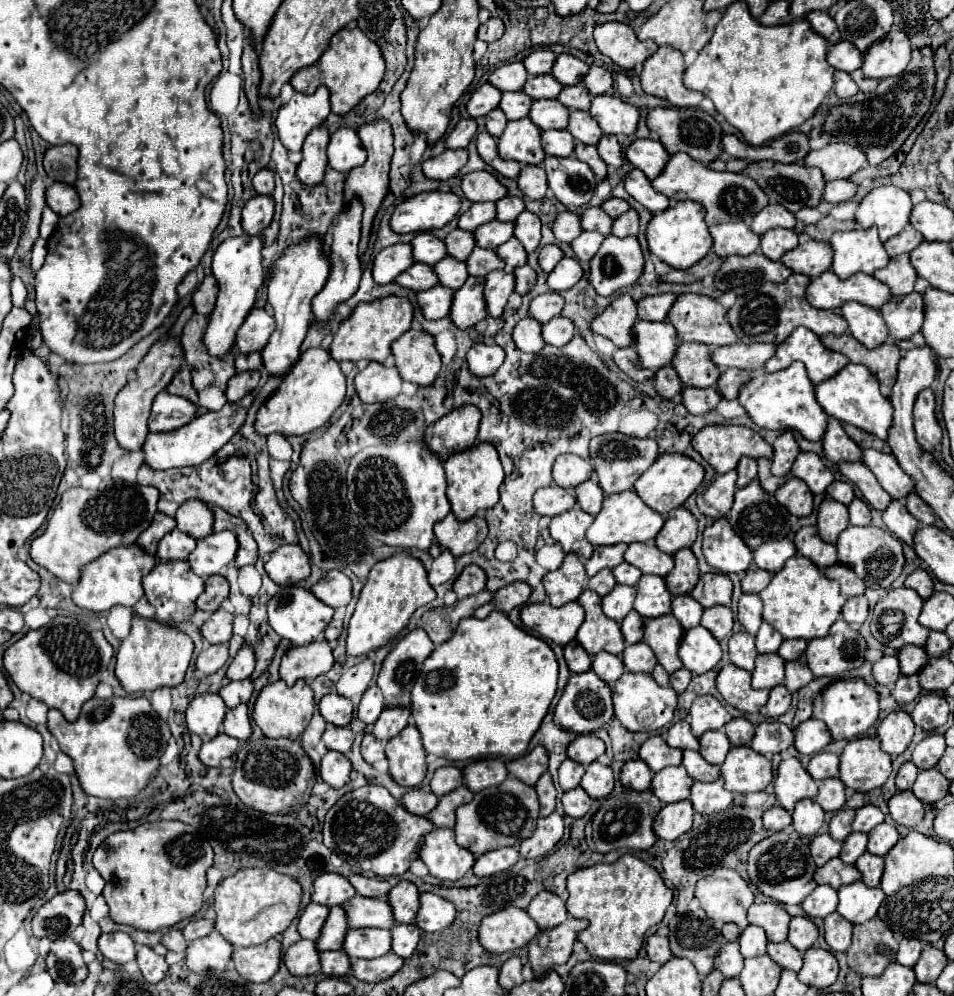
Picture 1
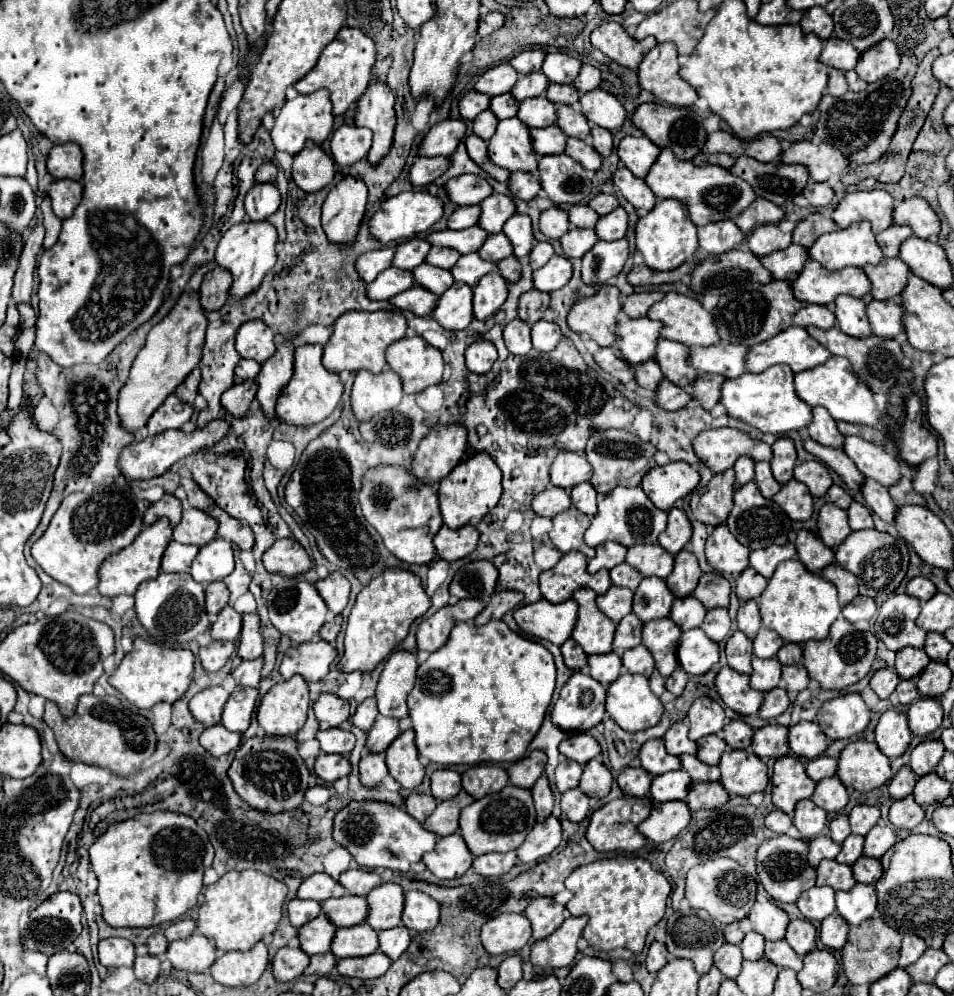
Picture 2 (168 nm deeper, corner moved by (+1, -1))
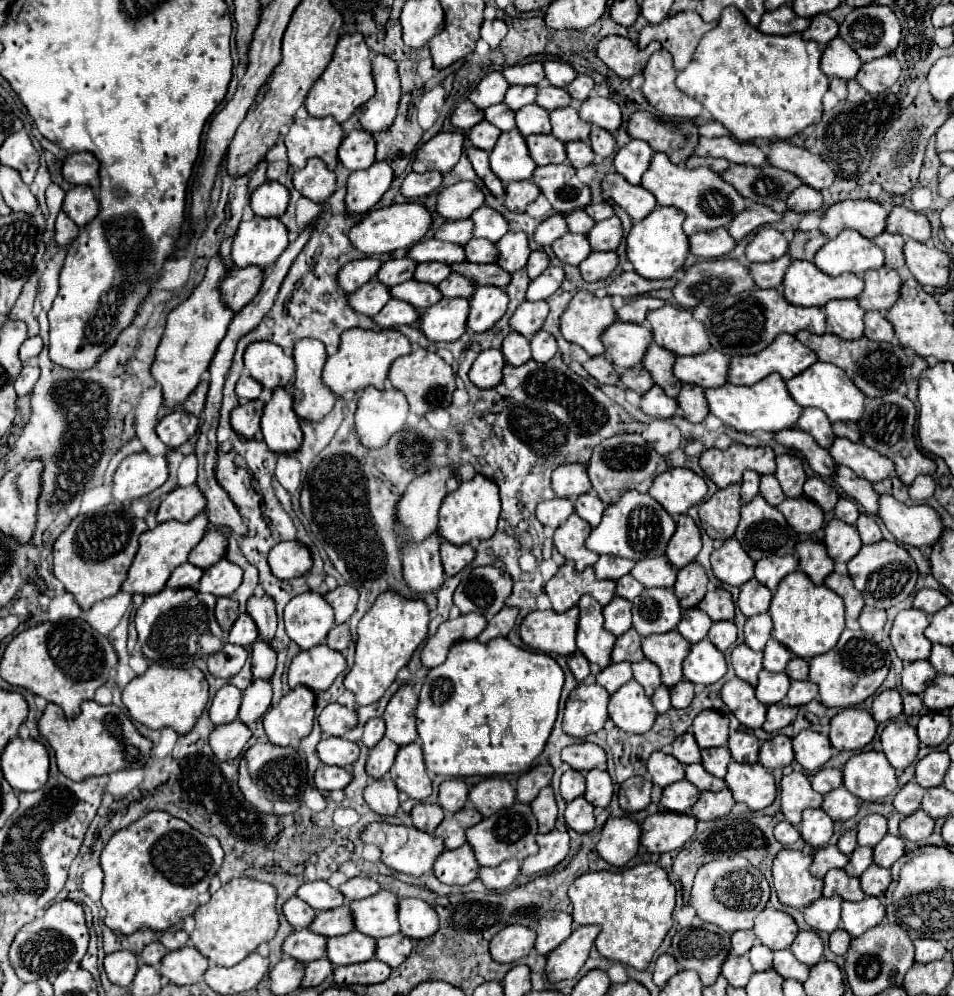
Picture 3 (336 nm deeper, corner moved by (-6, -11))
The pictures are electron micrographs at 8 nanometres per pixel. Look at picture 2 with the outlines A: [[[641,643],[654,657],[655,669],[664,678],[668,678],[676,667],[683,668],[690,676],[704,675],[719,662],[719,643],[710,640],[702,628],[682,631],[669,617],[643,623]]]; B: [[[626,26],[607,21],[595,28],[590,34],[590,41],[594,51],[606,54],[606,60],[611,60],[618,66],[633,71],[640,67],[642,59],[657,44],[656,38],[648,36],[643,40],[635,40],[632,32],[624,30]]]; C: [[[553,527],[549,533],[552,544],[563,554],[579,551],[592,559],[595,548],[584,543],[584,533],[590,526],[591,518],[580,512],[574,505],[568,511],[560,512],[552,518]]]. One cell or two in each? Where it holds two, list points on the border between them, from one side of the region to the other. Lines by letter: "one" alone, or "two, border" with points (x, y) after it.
A: two, border (682, 631), (678, 638), (676, 651), (676, 659), (679, 666)
B: one
C: one

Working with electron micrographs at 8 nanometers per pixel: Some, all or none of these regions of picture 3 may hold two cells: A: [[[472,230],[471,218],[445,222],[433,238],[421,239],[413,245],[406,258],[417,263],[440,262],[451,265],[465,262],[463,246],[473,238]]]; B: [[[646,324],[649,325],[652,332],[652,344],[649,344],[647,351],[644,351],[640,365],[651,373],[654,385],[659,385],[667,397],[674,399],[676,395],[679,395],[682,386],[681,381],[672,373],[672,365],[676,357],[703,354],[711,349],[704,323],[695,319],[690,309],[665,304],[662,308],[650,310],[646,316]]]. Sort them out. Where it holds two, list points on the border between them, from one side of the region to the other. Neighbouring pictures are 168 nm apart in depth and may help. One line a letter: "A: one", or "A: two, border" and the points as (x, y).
A: two, border (433, 237), (448, 242), (462, 246)
B: two, border (652, 343), (660, 345), (676, 356)

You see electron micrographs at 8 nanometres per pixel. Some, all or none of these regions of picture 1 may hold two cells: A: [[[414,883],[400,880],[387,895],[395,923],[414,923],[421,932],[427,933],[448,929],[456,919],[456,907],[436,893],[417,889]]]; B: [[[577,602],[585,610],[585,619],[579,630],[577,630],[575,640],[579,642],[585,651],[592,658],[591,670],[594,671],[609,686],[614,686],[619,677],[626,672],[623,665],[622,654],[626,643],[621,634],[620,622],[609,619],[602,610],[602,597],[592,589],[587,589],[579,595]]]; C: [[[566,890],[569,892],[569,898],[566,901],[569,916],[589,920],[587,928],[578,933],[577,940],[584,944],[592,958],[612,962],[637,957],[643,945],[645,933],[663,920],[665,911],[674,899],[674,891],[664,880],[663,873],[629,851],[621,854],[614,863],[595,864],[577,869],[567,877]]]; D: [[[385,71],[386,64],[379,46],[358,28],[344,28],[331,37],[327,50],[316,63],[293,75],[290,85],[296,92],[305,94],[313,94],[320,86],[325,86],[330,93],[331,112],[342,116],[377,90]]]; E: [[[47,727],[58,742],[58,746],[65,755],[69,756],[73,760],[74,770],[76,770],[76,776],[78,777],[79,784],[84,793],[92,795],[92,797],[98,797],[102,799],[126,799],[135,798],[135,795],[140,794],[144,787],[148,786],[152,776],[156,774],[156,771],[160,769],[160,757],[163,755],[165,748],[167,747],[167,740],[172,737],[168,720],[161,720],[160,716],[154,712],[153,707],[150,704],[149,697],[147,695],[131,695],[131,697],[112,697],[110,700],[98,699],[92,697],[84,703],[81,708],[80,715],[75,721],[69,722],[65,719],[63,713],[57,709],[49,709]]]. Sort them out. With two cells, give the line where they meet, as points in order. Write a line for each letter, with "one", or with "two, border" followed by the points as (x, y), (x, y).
A: two, border (421, 890), (418, 894), (418, 908), (414, 916), (414, 922)
B: two, border (621, 656), (600, 651), (592, 658)
C: one
D: one
E: one

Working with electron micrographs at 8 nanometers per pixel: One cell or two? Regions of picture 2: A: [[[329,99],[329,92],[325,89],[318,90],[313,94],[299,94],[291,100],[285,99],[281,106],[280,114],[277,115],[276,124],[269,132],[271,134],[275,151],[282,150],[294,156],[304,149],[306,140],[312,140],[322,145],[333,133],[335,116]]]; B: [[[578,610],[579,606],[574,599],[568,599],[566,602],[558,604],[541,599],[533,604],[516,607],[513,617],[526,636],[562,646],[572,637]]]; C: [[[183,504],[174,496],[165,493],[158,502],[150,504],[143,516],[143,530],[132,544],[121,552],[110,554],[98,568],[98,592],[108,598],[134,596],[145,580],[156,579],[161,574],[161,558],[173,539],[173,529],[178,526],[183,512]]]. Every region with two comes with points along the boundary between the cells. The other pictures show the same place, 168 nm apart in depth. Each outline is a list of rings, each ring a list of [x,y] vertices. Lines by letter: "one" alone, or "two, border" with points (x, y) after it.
A: one
B: one
C: two, border (143, 527), (154, 523), (160, 518), (165, 518), (172, 529)

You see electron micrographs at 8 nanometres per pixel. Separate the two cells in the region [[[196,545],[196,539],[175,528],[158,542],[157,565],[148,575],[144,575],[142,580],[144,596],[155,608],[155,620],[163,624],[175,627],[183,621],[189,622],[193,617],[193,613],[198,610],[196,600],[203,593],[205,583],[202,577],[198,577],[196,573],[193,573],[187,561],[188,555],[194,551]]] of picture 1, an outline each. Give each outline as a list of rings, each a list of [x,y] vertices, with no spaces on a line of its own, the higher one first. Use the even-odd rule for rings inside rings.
[[[175,528],[158,542],[156,556],[160,561],[187,560],[196,545],[196,539]]]
[[[158,560],[155,568],[144,575],[142,580],[144,596],[147,601],[155,608],[155,620],[163,624],[174,626],[190,621],[198,609],[196,600],[203,593],[205,583],[202,577],[193,573],[187,560],[160,561]]]

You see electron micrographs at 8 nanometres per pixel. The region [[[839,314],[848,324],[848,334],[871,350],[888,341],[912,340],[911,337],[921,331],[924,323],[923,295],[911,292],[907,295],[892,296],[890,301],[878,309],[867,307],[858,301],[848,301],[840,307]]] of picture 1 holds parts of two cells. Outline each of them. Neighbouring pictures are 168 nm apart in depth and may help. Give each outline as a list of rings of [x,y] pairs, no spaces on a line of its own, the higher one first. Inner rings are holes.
[[[911,292],[907,295],[892,296],[891,300],[878,307],[878,310],[887,324],[890,341],[912,340],[911,337],[921,331],[924,323],[921,293]]]
[[[848,301],[839,309],[848,324],[848,334],[868,349],[880,347],[890,341],[889,330],[878,309],[867,307],[858,301]]]

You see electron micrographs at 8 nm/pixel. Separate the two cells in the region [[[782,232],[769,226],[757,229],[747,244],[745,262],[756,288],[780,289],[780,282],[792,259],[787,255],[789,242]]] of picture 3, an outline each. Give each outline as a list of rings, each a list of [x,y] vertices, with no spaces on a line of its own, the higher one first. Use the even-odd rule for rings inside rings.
[[[769,226],[757,229],[747,244],[745,262],[762,263],[778,260],[788,253],[789,242],[785,240],[782,232]]]
[[[786,254],[772,262],[747,263],[748,273],[751,275],[752,282],[756,284],[756,288],[780,289],[784,270],[787,270],[791,261],[790,256]]]

